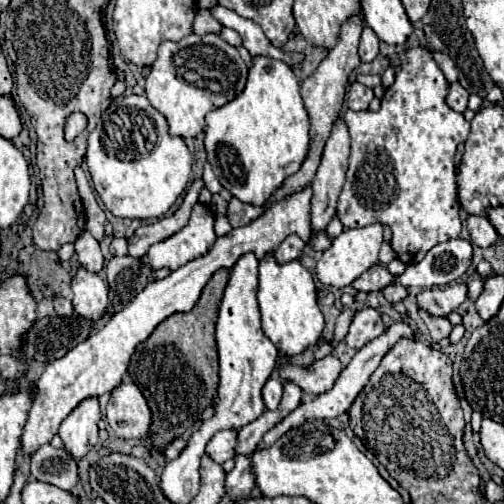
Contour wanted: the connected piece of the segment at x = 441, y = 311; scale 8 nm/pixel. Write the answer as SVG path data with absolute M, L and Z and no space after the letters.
M455 284L447 288L425 290L417 296L417 304L421 310L429 312L433 318L443 318L459 308L459 304L467 298L467 286Z

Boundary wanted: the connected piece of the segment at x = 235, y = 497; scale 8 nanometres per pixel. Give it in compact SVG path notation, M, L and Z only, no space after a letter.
M235 458L235 468L225 478L225 492L231 496L233 502L239 502L243 498L249 498L253 488L255 482L253 474L249 474L249 458Z

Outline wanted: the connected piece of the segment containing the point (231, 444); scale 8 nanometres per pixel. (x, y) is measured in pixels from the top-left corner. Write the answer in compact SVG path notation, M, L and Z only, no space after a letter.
M223 430L223 432L217 432L209 442L207 442L207 448L205 448L205 454L217 462L217 464L223 464L225 460L233 458L233 450L235 450L235 444L237 444L237 432L235 430Z

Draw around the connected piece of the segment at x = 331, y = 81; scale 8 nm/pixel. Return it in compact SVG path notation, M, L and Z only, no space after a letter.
M357 12L347 22L343 22L343 26L339 30L337 44L327 50L327 56L321 60L317 70L307 80L301 82L301 98L303 98L305 110L309 114L309 124L311 124L311 128L309 128L311 150L309 150L309 156L303 162L301 170L297 174L293 174L293 178L289 178L289 182L285 182L285 186L281 186L281 190L277 190L277 194L273 194L271 202L285 198L285 194L291 194L293 190L301 190L301 186L307 186L315 178L315 172L317 172L319 162L321 162L321 152L323 152L325 140L329 138L333 122L339 116L339 110L341 110L341 104L343 104L343 96L345 96L345 88L349 84L349 76L361 64L359 54L357 54L361 32L363 32L363 14Z

